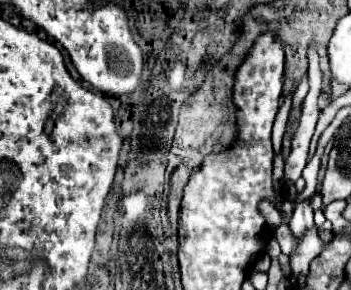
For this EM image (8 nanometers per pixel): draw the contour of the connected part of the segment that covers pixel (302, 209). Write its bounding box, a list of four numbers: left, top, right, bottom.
[289,200,315,240]

